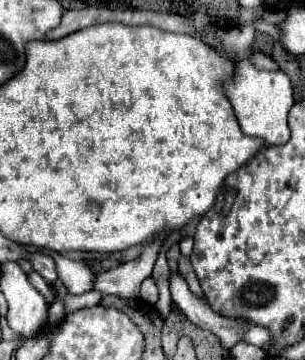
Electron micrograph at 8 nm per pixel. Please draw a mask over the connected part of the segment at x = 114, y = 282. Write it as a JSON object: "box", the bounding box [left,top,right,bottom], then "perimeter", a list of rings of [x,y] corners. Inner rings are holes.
{"box":[94,242,160,298],"perimeter":[[[154,242],[146,246],[140,258],[110,268],[108,272],[96,274],[94,290],[98,290],[102,296],[112,294],[120,298],[138,298],[142,280],[152,274],[158,250],[160,250],[160,242]]]}

